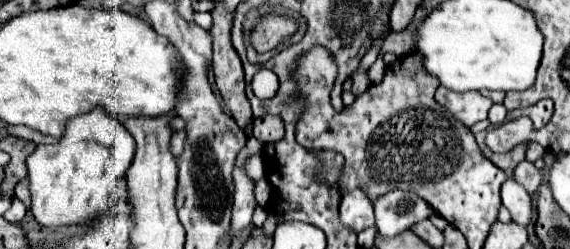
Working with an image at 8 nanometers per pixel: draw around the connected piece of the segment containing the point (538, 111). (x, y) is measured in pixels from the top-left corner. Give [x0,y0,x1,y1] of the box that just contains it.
[507,99,553,129]

